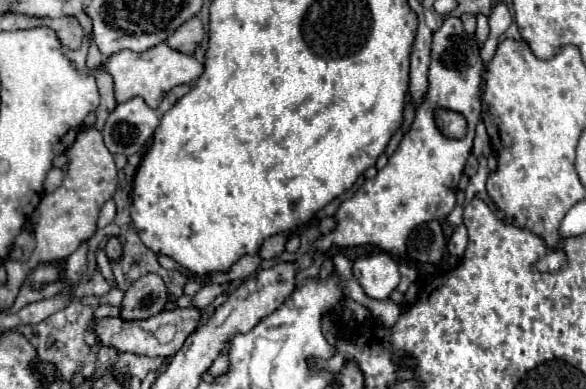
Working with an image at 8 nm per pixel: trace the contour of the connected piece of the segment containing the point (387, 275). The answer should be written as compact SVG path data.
M386 252L358 258L352 270L354 270L354 278L360 282L366 296L374 300L386 300L400 282L398 264Z

